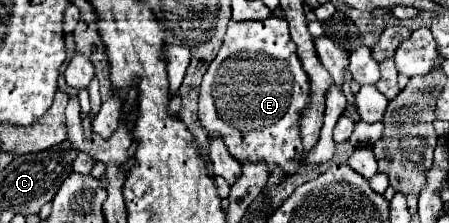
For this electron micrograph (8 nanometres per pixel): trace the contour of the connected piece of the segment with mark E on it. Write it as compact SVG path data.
M269 17L269 19L265 19L265 21L231 21L229 23L229 27L227 27L227 33L225 33L225 41L223 41L223 47L219 49L219 53L217 53L217 57L211 61L211 65L209 65L209 69L207 69L207 73L203 75L203 83L201 83L201 93L199 93L199 121L201 121L201 125L203 125L203 129L207 131L207 135L209 137L221 137L223 141L225 141L225 147L229 147L229 155L231 157L235 157L239 163L259 163L259 161L265 161L267 163L267 167L269 167L269 175L273 173L273 169L275 167L279 167L283 173L285 173L285 177L283 177L283 181L287 179L287 177L291 177L293 173L297 173L299 171L299 165L301 165L301 155L303 155L303 143L301 143L301 135L299 135L299 119L301 119L301 115L303 115L303 111L309 107L309 103L311 103L311 87L309 87L309 77L307 77L307 73L305 73L305 69L303 69L303 65L301 65L301 61L299 61L299 57L297 57L297 49L295 49L295 43L291 41L291 37L289 37L289 27L287 27L287 21L285 19L281 19L281 17Z

